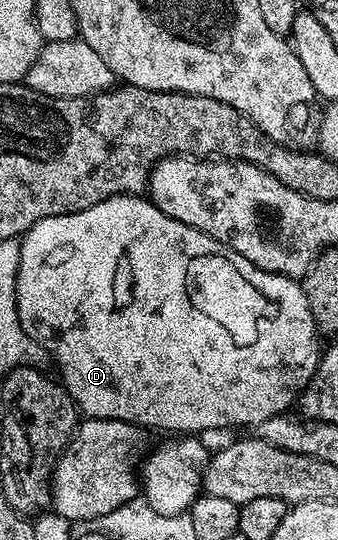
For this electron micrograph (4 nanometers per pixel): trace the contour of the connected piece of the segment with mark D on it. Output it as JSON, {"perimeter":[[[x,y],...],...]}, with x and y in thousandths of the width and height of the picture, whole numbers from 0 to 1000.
{"perimeter":[[[314,369],[278,376],[266,383],[254,383],[228,394],[207,398],[178,398],[151,402],[148,406],[124,406],[112,413],[101,413],[101,420],[89,420],[80,431],[68,433],[59,446],[59,481],[53,483],[53,509],[47,511],[47,574],[53,576],[53,591],[65,613],[77,613],[77,620],[89,620],[89,628],[101,628],[136,648],[157,670],[178,674],[175,704],[183,707],[189,722],[213,733],[213,744],[222,746],[228,759],[251,774],[275,772],[278,776],[337,776],[340,780],[382,780],[388,787],[411,787],[429,796],[488,794],[497,806],[604,806],[612,794],[675,794],[683,787],[737,787],[754,791],[828,767],[849,767],[852,757],[867,756],[870,744],[899,726],[899,719],[923,706],[923,696],[935,693],[935,683],[947,676],[947,656],[953,652],[950,619],[935,607],[935,593],[917,576],[917,561],[899,544],[896,526],[885,519],[837,513],[820,506],[787,502],[775,494],[763,494],[751,487],[740,487],[740,480],[728,480],[716,472],[704,472],[704,465],[678,461],[663,456],[654,446],[636,446],[621,435],[604,433],[574,419],[515,406],[503,398],[491,398],[464,380],[453,380],[441,372],[423,369]]]}

